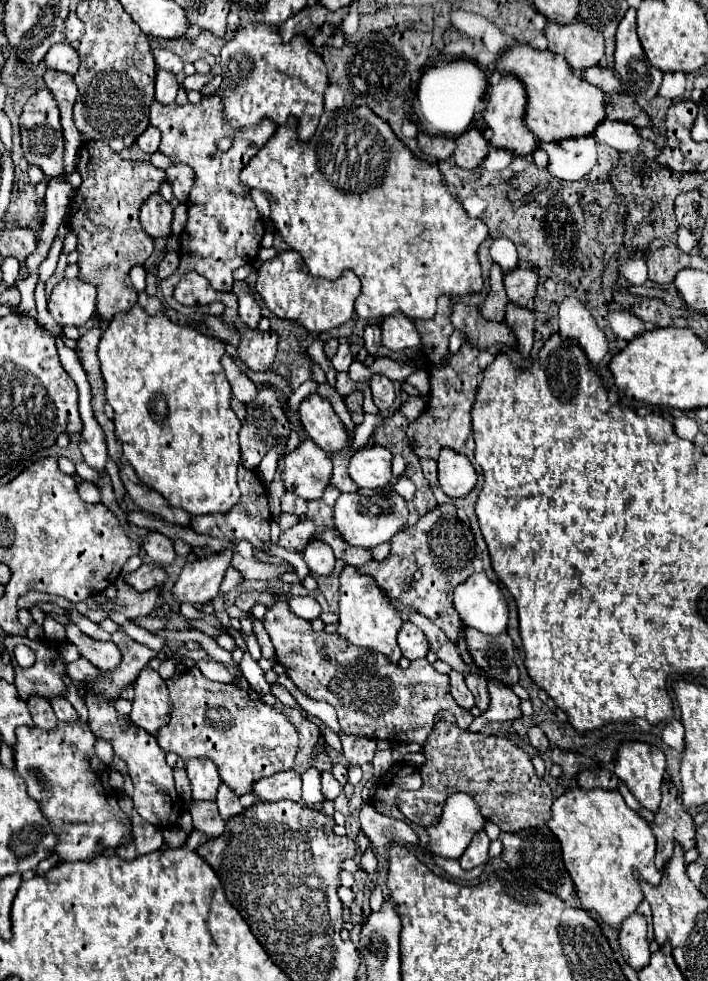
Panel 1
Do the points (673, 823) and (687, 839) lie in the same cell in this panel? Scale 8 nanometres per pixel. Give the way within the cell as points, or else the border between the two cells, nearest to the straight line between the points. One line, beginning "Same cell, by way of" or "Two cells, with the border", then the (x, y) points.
Same cell, by way of (681, 829)

